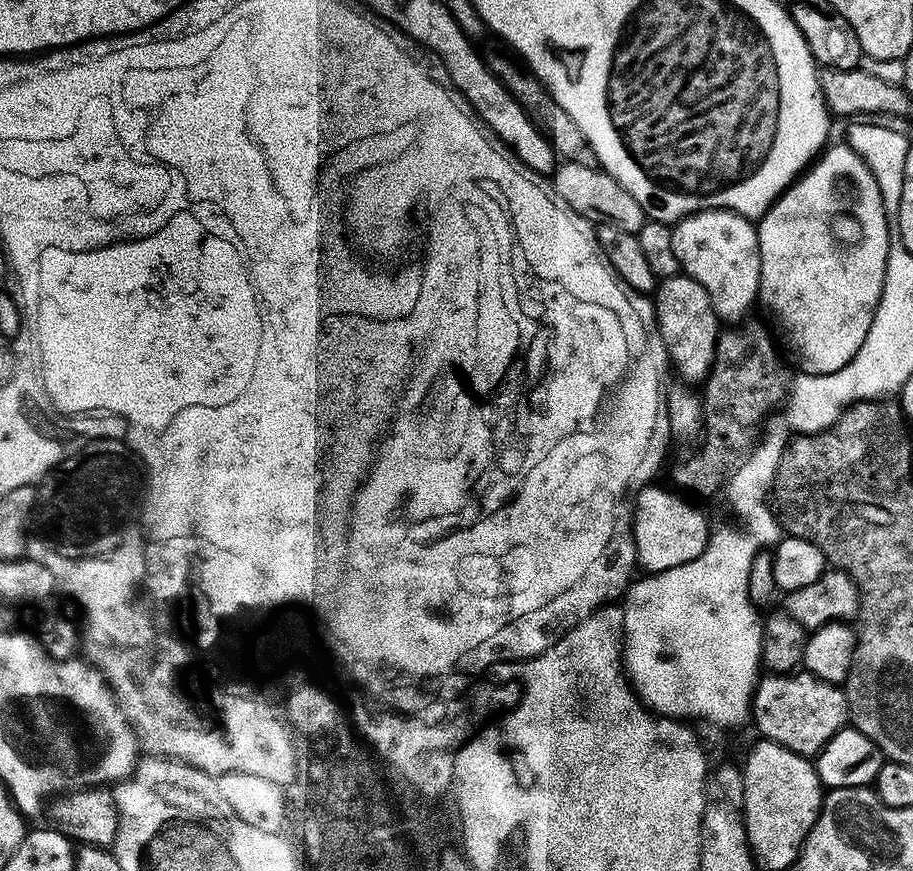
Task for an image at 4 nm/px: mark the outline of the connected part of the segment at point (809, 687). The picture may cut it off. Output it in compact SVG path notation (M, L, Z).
M807 670L795 674L765 675L752 693L750 716L753 721L756 719L756 728L763 739L772 740L783 748L809 758L815 757L849 719L843 687L827 684Z

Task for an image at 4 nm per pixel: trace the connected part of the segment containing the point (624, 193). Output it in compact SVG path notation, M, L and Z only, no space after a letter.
M564 162L555 169L552 178L559 203L569 213L579 217L581 221L583 221L582 219L589 220L589 225L618 226L618 230L638 234L646 223L642 206L638 206L638 198L634 198L634 194L630 194L630 190L626 190L626 186L619 184L609 172L603 171L599 167L591 168Z

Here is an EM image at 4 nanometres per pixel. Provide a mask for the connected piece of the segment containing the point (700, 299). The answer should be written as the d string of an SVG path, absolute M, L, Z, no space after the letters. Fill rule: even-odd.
M686 275L665 276L656 285L656 324L660 327L660 340L668 347L668 356L676 367L681 381L696 386L708 378L716 357L718 317L710 302L710 294L697 280Z

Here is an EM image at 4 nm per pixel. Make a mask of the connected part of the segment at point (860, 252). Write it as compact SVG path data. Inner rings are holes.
M819 162L813 163L810 168L811 172L812 184L816 189L813 190L812 197L809 200L803 200L796 186L790 186L772 203L772 207L763 216L759 217L758 231L756 233L760 243L760 295L758 300L761 305L764 303L768 307L769 314L780 323L780 328L784 331L784 336L788 339L789 346L800 355L799 371L809 376L821 376L822 374L834 374L838 370L842 370L842 366L846 366L846 362L850 362L850 358L854 358L854 354L858 354L862 342L866 342L866 334L870 330L870 322L874 322L874 314L884 285L886 258L890 247L890 239L888 240L890 218L889 216L887 218L884 214L885 201L878 190L876 179L872 177L872 171L863 162L856 162L856 165L852 168L852 196L856 200L836 200L834 189L828 188L825 192L820 189L823 184L828 184L832 180L832 168L830 165L819 164Z

